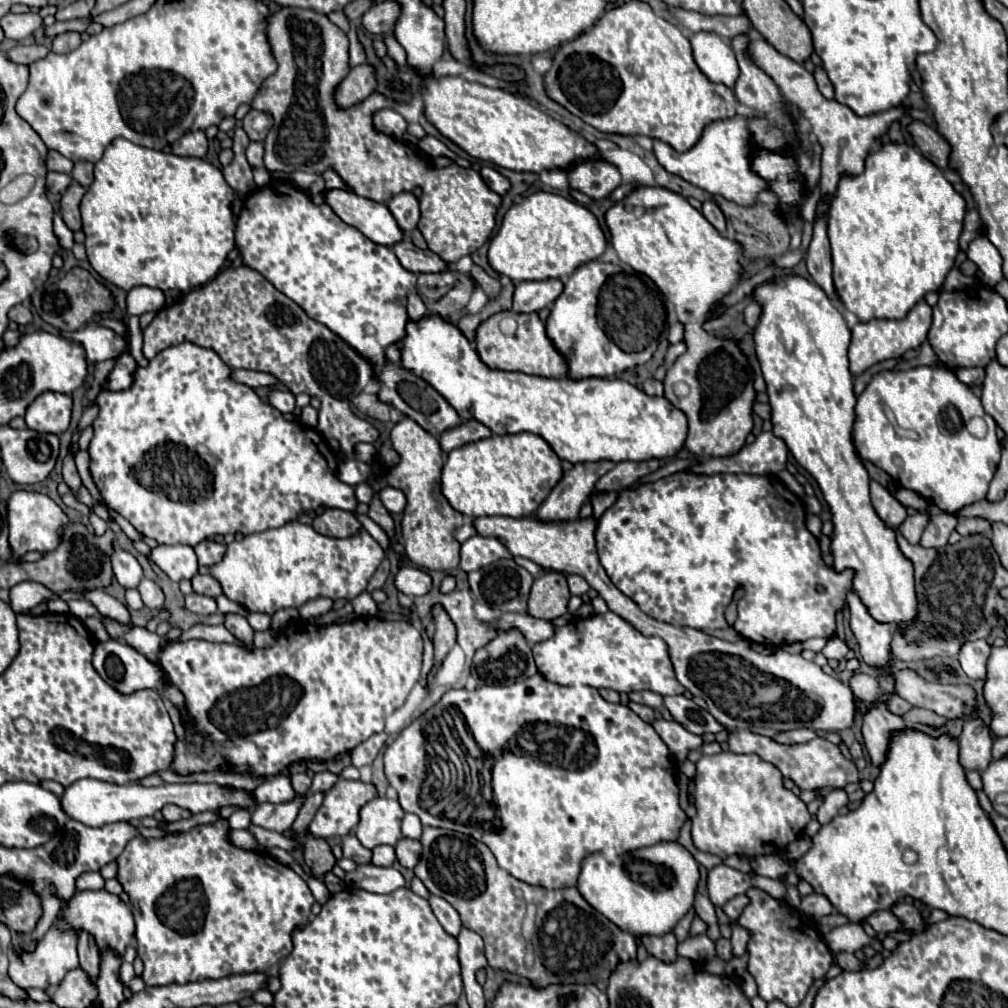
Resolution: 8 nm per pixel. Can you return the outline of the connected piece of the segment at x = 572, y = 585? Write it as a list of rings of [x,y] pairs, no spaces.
[[[569,575],[567,577],[567,581],[569,581],[569,589],[571,589],[571,595],[585,595],[587,591],[589,591],[589,585],[587,585],[587,581],[583,579],[583,577],[579,577],[579,575]]]

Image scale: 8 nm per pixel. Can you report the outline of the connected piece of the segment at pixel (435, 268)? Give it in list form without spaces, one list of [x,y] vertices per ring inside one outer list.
[[[409,239],[395,243],[391,249],[395,251],[401,265],[413,273],[439,273],[439,271],[447,269],[447,265],[441,261],[439,255],[435,255],[429,249],[423,251],[419,247],[415,247]]]

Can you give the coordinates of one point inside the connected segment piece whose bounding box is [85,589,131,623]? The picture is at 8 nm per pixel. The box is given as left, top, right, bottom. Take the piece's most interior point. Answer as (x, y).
(106, 605)

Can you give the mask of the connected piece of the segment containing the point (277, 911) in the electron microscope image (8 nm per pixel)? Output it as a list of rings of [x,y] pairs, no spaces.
[[[219,819],[213,825],[195,827],[177,837],[135,837],[119,855],[117,879],[131,899],[129,903],[137,923],[137,953],[145,965],[141,975],[145,985],[183,985],[203,979],[221,979],[233,973],[267,971],[293,949],[293,929],[307,923],[315,903],[307,883],[269,853],[233,847],[227,841],[227,831],[227,821]]]

